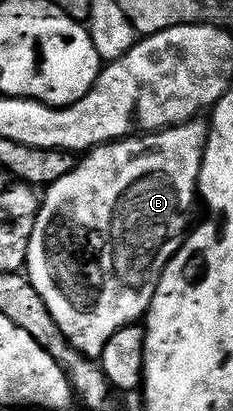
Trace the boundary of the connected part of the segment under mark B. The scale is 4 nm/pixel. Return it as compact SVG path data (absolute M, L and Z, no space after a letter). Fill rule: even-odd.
M203 121L182 123L176 127L168 127L165 131L152 131L140 133L134 137L119 140L118 143L105 143L102 147L92 147L76 162L75 168L61 181L46 188L42 192L37 221L33 225L33 237L29 241L29 253L27 254L27 266L25 274L31 280L33 289L41 293L41 301L45 301L45 309L57 321L64 337L70 341L71 347L80 352L86 359L102 360L103 347L121 329L138 324L146 316L151 307L153 297L157 293L157 285L163 276L163 270L169 265L169 261L183 248L183 240L188 234L187 218L191 215L191 206L199 195L199 174L207 148L208 124Z

